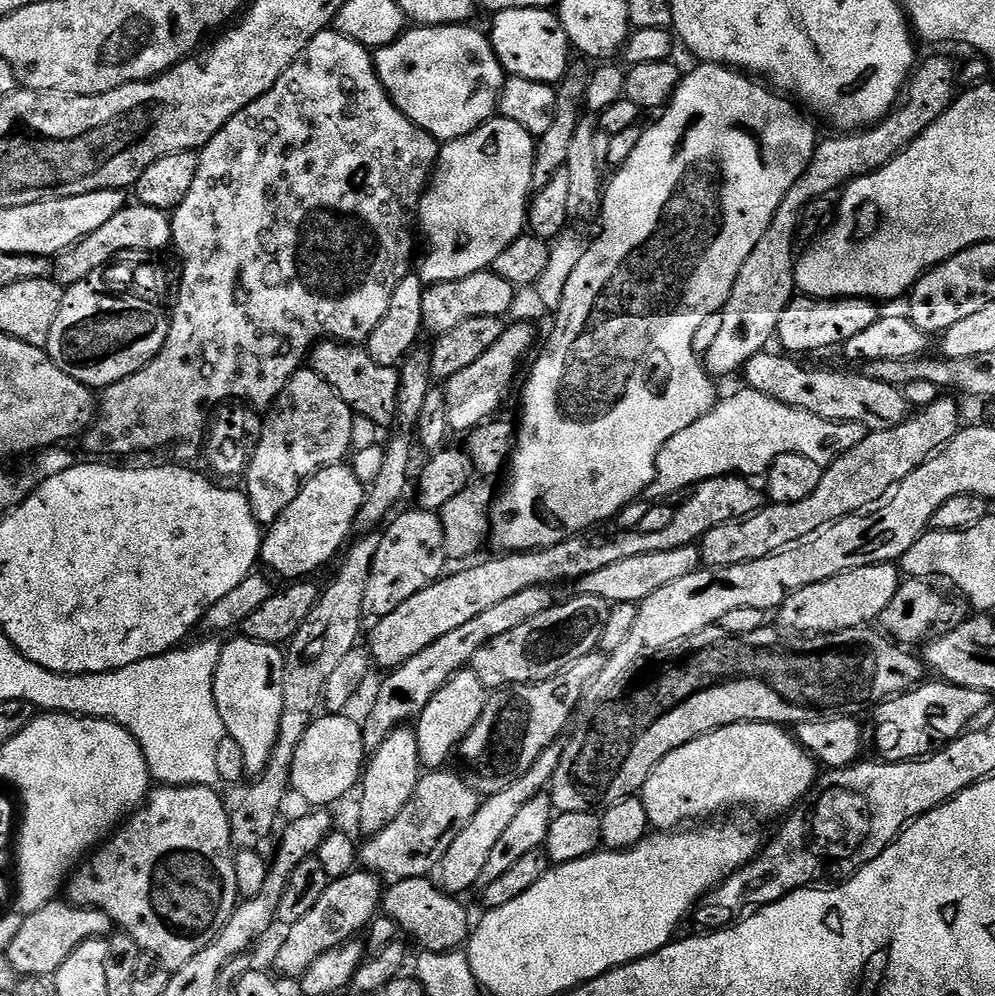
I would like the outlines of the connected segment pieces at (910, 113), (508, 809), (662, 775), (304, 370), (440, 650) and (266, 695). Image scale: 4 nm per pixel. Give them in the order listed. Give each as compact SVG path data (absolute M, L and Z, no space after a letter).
M928 56L919 61L908 78L908 83L901 92L895 108L883 120L865 127L863 130L852 130L847 134L836 134L829 140L821 139L816 152L808 164L808 169L786 190L786 198L772 215L770 226L766 226L766 234L750 250L750 258L742 262L742 270L738 270L738 278L730 290L730 298L722 311L722 327L710 346L710 350L702 358L709 376L732 376L741 371L750 358L765 351L768 344L773 343L778 322L786 310L788 303L794 299L796 286L796 260L792 256L792 239L800 228L800 219L804 216L804 207L828 196L832 191L843 189L850 180L860 176L868 176L871 172L882 170L902 150L906 150L916 139L952 104L958 95L958 64L948 56Z
M563 743L552 744L537 758L534 766L530 766L530 770L522 774L522 778L514 778L514 782L510 782L506 790L498 790L498 794L481 799L480 809L474 814L470 826L466 826L466 830L462 830L458 838L454 838L450 850L446 850L442 858L438 869L439 887L449 894L464 894L460 892L468 892L472 887L480 884L482 869L486 867L486 862L499 836L505 832L506 826L510 826L511 820L522 811L522 806L530 802L530 798L541 795L551 785L554 770L558 770L558 762L562 762L563 753Z
M731 724L694 738L694 742L678 746L678 750L670 750L670 754L654 766L650 778L646 778L642 799L653 829L676 830L691 825L688 824L691 820L704 820L727 808L753 808L760 816L783 817L791 813L817 783L816 761L787 727Z
M310 366L300 367L290 382L286 382L263 417L264 428L258 446L250 452L246 465L246 495L260 525L271 526L282 510L298 498L311 476L318 474L318 470L341 463L349 455L353 415L352 408L342 402L334 386Z
M531 588L522 590L522 594L514 594L506 598L506 602L486 610L483 614L478 614L470 622L465 622L463 626L458 626L458 630L450 630L450 634L442 634L442 638L435 640L426 650L414 654L402 666L391 669L383 677L378 698L375 700L375 707L372 707L370 718L362 726L364 734L365 753L371 754L390 738L392 732L397 732L400 728L411 725L420 719L422 710L430 706L430 698L446 686L446 682L452 676L465 671L471 665L474 654L486 642L500 637L502 634L510 634L510 630L518 630L518 626L530 622L530 618L538 618L547 608L554 603L553 593L546 588Z
M247 638L239 639L227 641L218 658L218 670L214 678L214 702L218 706L218 714L222 714L225 733L234 738L234 742L238 742L238 750L242 750L245 773L255 778L262 770L266 770L266 762L270 762L270 754L274 754L274 742L278 742L278 722L282 722L285 653L274 644L263 644Z

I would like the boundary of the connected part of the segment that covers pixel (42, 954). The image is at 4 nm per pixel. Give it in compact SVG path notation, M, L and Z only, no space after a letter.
M57 898L42 906L42 910L29 912L24 916L22 930L18 930L14 942L10 942L6 959L9 966L17 972L17 977L55 977L58 966L62 966L62 962L66 962L66 958L70 958L70 954L74 954L74 950L82 946L82 942L107 937L113 928L112 919L102 910L77 908L75 904Z

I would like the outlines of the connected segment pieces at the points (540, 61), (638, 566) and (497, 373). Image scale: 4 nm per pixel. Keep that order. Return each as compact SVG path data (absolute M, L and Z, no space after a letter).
M507 8L495 13L490 39L498 62L508 76L530 78L530 82L559 85L570 71L570 45L559 15L547 8Z
M696 546L658 550L654 554L638 554L634 558L622 558L622 562L602 566L602 570L594 570L594 574L586 574L578 582L578 592L581 596L597 596L607 600L609 605L639 605L640 601L650 598L654 590L662 590L662 586L670 586L670 582L678 582L678 578L694 574L701 564L700 549Z
M509 323L504 329L502 338L474 362L474 366L466 366L462 374L454 374L446 382L446 406L450 410L450 429L453 433L467 434L479 424L491 421L497 415L500 403L524 360L524 355L532 348L532 328L528 324Z

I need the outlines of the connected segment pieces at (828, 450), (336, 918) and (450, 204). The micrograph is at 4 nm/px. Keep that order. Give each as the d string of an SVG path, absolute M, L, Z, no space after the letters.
M745 387L743 391L736 392L725 400L723 397L705 416L698 418L694 426L686 426L686 430L674 434L674 438L670 438L666 446L662 446L656 459L656 480L650 489L650 496L658 500L657 502L675 497L699 484L700 481L710 478L733 474L747 478L763 477L768 467L782 454L802 454L810 458L810 462L827 466L842 454L846 454L846 450L854 450L854 446L858 446L858 442L862 442L866 435L865 429L859 426L837 424L835 420L823 420L806 410L786 406L766 394L758 394L750 387Z
M354 870L337 880L329 880L326 894L322 894L322 898L316 903L314 910L309 910L300 921L287 925L285 932L288 933L285 934L284 941L281 942L280 949L276 952L277 970L275 969L275 971L281 977L284 975L299 978L306 970L310 970L310 966L314 966L314 962L318 962L318 958L322 958L322 954L326 954L326 950L334 950L334 946L342 946L348 940L359 937L381 911L382 897L386 888L383 883L381 885L380 883L382 883L381 877L377 873L367 870Z
M503 118L490 119L485 124L481 124L479 128L473 130L468 136L463 136L457 140L449 140L441 147L440 157L436 159L434 182L429 183L424 195L421 196L418 209L418 228L419 231L424 231L424 236L428 239L428 253L425 254L424 261L421 262L420 269L418 269L419 278L425 286L441 284L442 282L454 282L458 278L466 278L470 274L478 274L491 269L492 263L498 258L498 254L502 254L502 250L506 250L506 246L510 246L510 242L517 240L525 231L530 193L534 188L532 171L534 170L535 153L536 140L534 137L526 130L522 130L522 126L518 126L518 122L510 122Z

